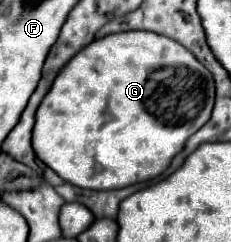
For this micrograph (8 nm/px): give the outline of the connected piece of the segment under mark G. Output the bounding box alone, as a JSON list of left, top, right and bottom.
[32,31,214,191]

